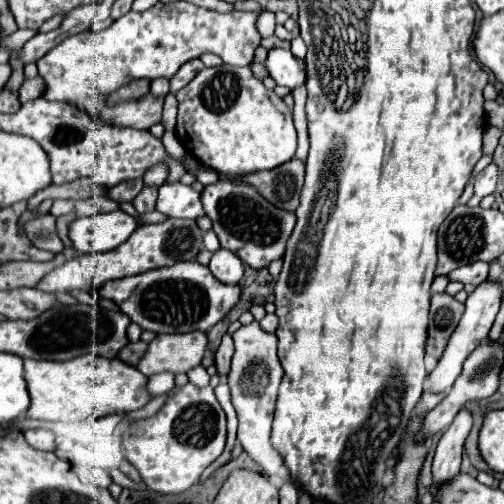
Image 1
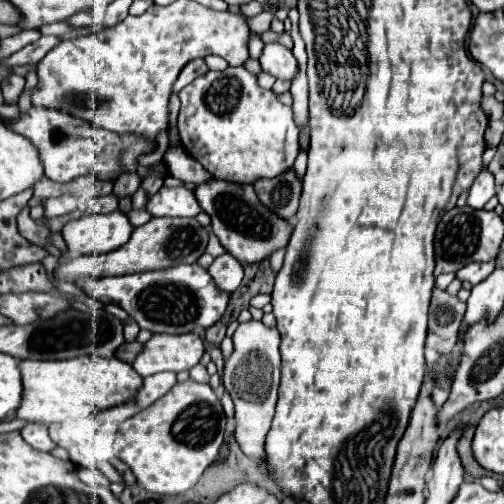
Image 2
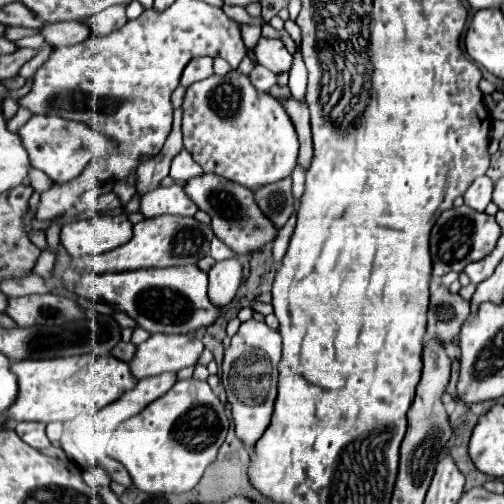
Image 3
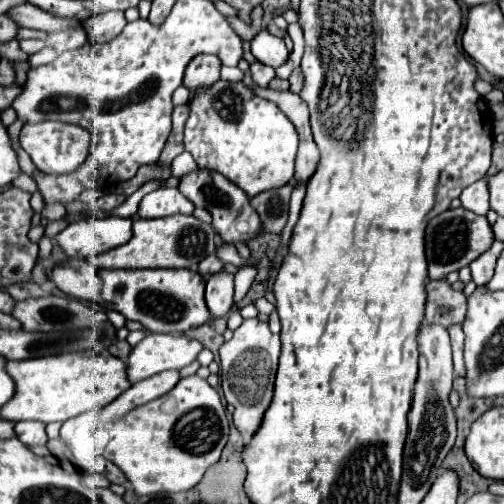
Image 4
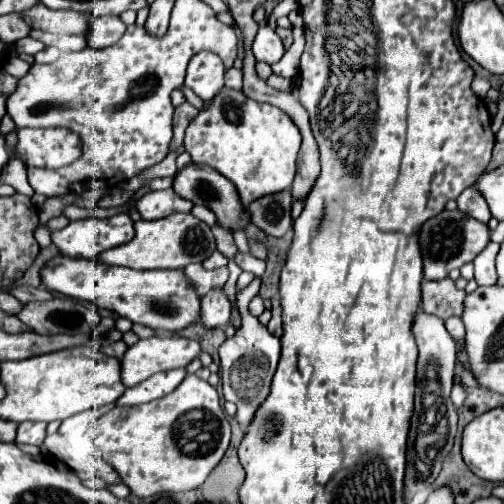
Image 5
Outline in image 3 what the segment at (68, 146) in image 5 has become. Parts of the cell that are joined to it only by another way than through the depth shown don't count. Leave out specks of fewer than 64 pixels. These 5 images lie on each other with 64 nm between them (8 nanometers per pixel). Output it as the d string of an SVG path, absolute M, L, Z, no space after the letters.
M32 116L22 128L20 128L20 140L24 148L28 150L28 156L32 160L32 166L48 174L50 180L56 182L68 182L76 178L90 160L104 156L104 152L110 150L112 140L106 140L104 136L98 136L92 128L76 122L68 122L60 116Z

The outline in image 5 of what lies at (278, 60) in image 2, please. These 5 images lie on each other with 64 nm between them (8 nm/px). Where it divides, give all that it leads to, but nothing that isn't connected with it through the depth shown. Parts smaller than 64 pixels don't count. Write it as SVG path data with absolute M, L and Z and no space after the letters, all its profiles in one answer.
M260 26L258 34L254 38L252 50L254 50L254 56L258 62L268 62L268 64L278 62L284 54L282 40L278 38L278 34L270 26Z

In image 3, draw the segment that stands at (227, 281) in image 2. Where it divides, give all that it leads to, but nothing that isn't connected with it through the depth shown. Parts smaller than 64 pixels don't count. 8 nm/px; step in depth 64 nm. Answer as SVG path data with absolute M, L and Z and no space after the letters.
M236 258L218 262L208 272L208 278L210 278L208 298L210 298L210 302L216 304L218 308L226 308L236 296L236 290L240 286L240 276L242 276L242 266Z

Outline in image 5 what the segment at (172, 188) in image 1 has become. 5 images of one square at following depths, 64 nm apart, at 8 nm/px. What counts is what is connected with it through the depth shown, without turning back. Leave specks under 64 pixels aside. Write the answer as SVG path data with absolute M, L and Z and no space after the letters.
M172 188L168 190L158 190L158 192L146 192L138 202L136 208L142 216L142 220L156 220L156 218L166 218L174 212L190 212L192 202L180 198Z

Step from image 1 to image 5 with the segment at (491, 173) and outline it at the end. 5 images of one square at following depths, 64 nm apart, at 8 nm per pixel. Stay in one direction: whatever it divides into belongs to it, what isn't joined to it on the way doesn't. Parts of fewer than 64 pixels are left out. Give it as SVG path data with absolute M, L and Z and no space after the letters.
M466 188L460 196L458 196L458 210L480 220L482 224L488 224L488 220L492 218L490 216L490 210L488 210L488 204L486 200L482 198L480 192L476 192L474 188Z

